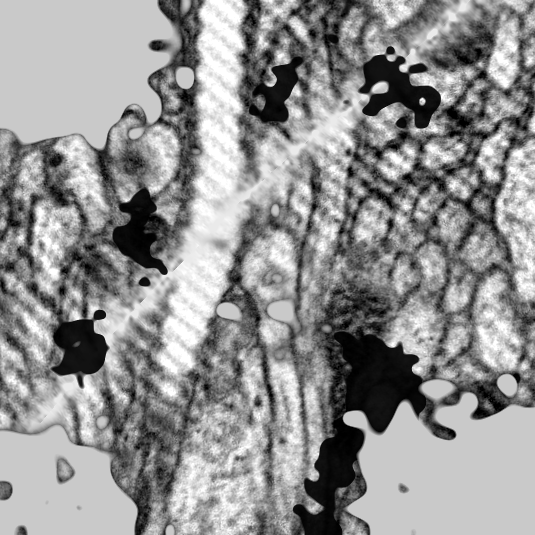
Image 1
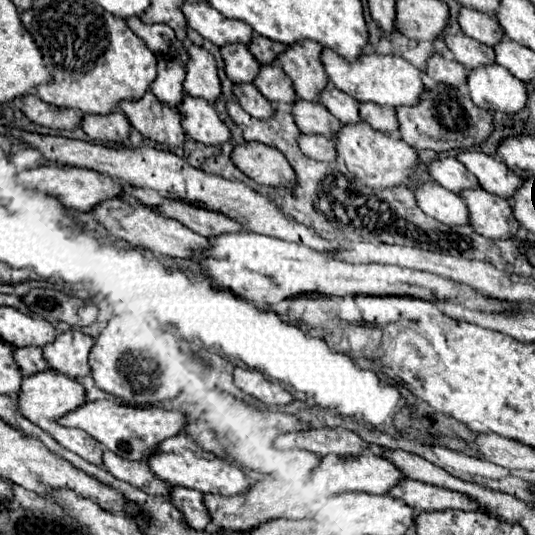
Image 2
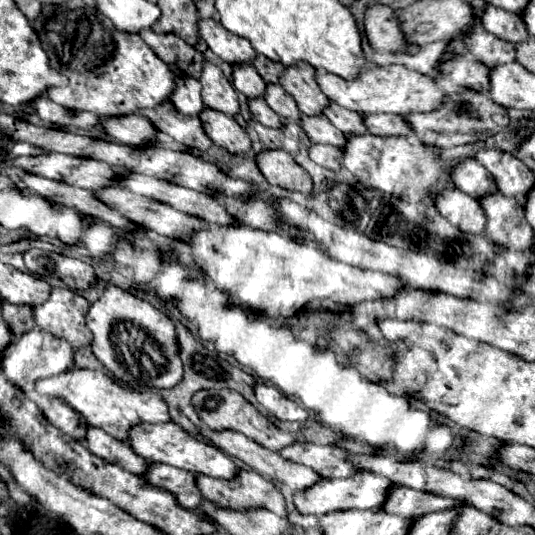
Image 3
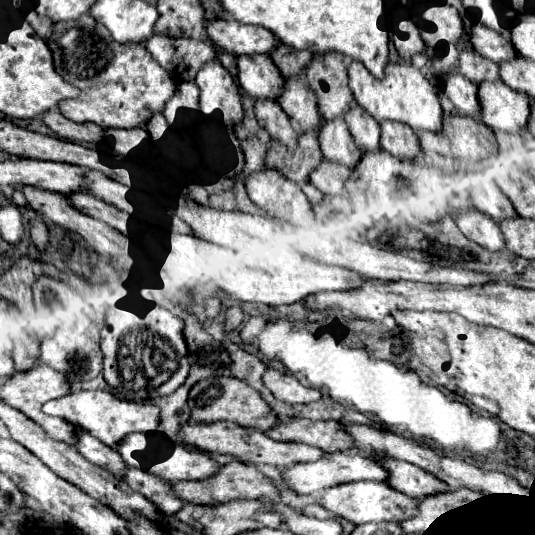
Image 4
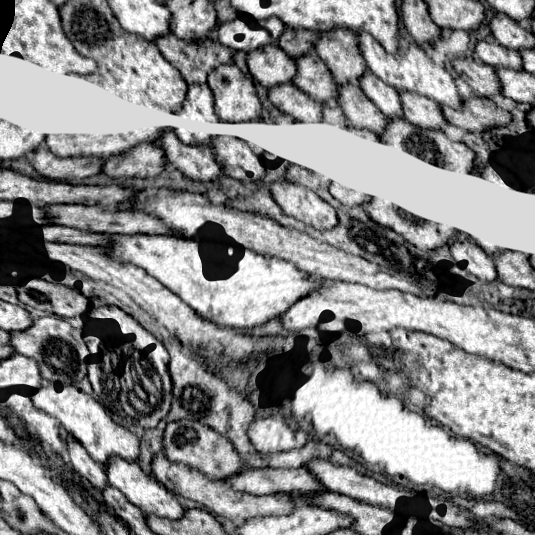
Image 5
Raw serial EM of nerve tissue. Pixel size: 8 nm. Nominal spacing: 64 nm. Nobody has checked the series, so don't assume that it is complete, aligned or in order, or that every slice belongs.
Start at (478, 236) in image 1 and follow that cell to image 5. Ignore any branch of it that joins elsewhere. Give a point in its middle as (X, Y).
(340, 49)

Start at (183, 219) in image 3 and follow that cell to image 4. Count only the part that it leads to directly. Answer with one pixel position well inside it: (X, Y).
(112, 217)

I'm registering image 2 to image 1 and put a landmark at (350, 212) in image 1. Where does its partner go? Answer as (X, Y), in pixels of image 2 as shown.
(239, 178)

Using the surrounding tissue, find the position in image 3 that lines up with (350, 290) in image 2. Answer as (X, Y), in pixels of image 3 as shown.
(359, 301)

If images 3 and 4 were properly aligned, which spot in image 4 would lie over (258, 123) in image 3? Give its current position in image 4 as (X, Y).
(255, 127)

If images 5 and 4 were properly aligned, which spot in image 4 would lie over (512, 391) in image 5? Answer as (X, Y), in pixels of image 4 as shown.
(529, 362)

